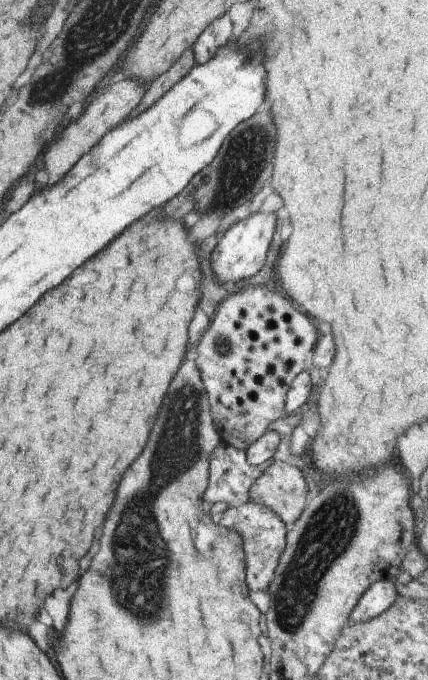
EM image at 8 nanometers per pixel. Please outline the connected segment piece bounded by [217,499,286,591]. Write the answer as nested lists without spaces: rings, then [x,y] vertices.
[[[248,499],[243,504],[227,507],[218,524],[221,528],[235,531],[242,538],[244,552],[245,584],[249,591],[265,590],[286,543],[284,522],[269,508]]]

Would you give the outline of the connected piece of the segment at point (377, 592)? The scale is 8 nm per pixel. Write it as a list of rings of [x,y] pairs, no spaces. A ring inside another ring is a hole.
[[[383,579],[371,584],[366,591],[359,596],[351,612],[348,612],[347,621],[349,625],[363,622],[379,613],[382,613],[398,595],[394,589],[394,580]]]

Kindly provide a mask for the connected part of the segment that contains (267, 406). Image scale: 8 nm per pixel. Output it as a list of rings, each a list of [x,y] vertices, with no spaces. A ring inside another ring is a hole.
[[[249,286],[229,295],[209,320],[192,359],[210,404],[210,417],[225,444],[244,451],[269,422],[287,415],[284,398],[291,381],[308,365],[315,344],[313,322],[272,288]]]

